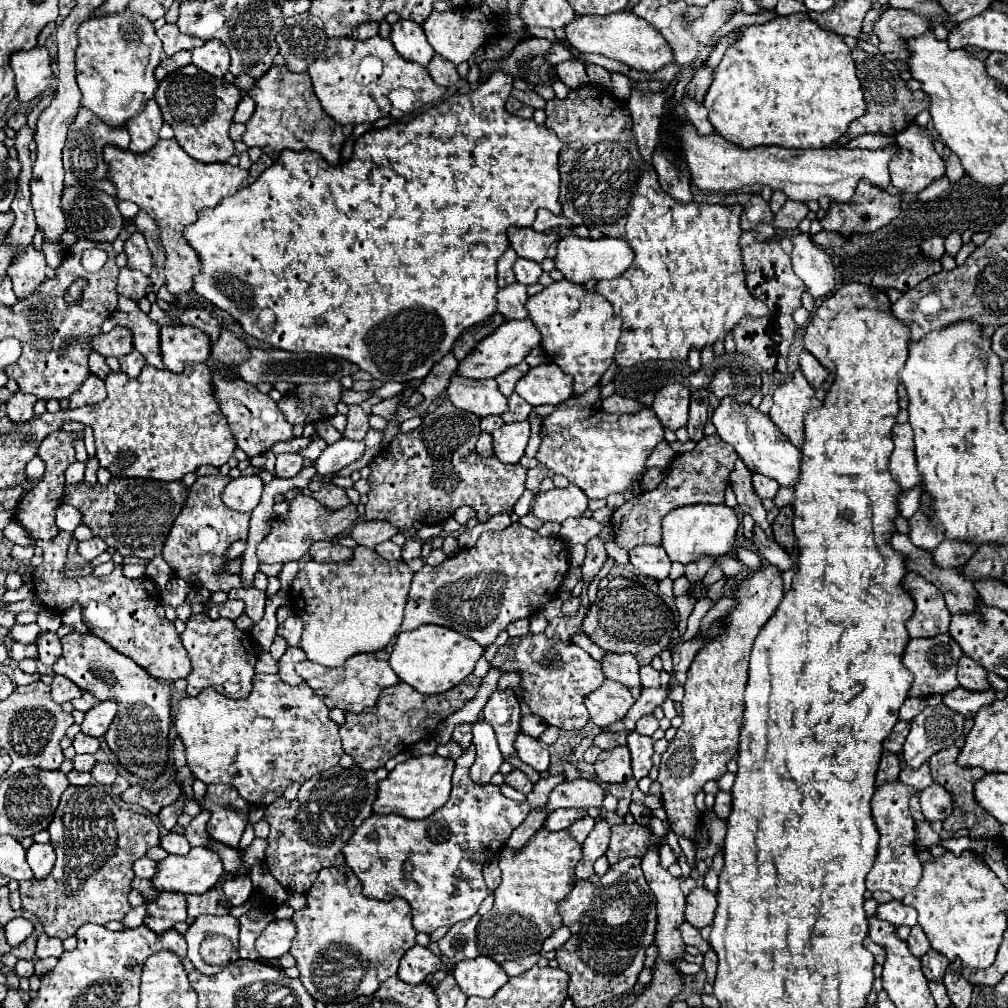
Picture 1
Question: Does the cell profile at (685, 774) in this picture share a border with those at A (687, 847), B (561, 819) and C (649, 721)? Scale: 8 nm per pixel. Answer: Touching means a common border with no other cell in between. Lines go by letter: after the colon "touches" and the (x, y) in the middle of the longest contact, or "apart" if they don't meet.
A: touches (686, 837)
B: apart
C: apart

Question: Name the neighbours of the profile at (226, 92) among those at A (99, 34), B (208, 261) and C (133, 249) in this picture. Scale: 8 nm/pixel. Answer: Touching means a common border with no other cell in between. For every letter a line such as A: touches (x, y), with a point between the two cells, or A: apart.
A: touches (156, 89)
B: apart
C: apart

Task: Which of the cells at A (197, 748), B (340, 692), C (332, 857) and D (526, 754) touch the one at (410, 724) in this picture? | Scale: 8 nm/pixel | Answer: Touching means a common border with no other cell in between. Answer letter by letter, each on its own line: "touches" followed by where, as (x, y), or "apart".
A: touches (340, 740)
B: touches (374, 703)
C: touches (369, 769)
D: apart

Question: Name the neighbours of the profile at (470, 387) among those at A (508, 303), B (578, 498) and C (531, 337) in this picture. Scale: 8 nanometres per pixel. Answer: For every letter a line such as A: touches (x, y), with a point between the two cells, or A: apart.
A: apart
B: apart
C: touches (473, 379)

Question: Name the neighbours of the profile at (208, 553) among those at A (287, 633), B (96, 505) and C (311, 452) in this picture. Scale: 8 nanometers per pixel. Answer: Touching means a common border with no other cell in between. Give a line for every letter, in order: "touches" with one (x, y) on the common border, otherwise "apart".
A: apart
B: touches (174, 521)
C: apart

